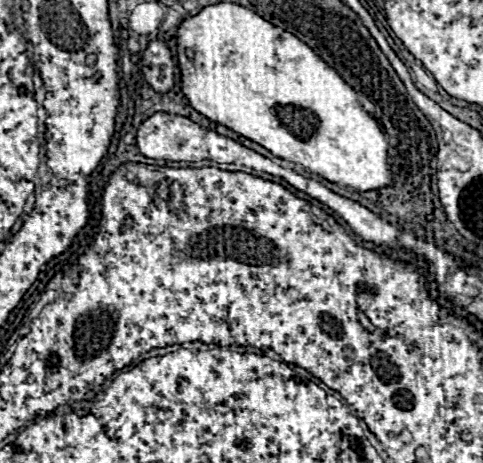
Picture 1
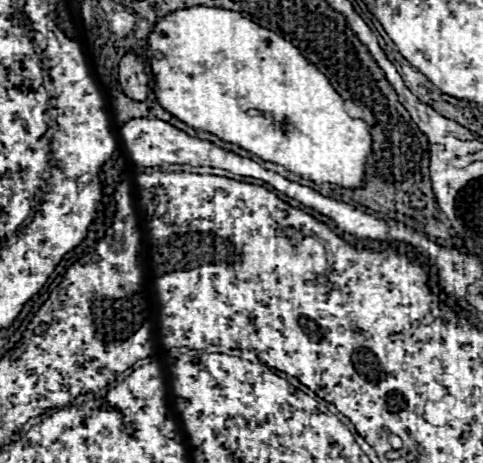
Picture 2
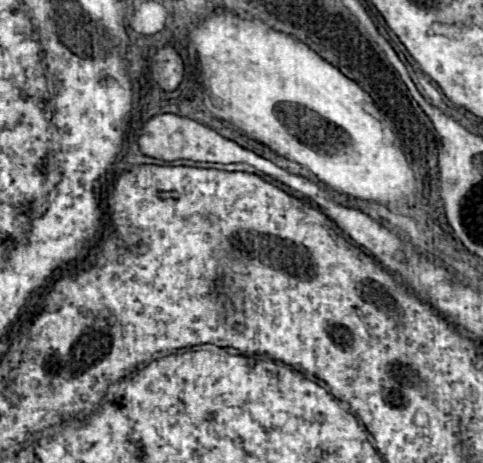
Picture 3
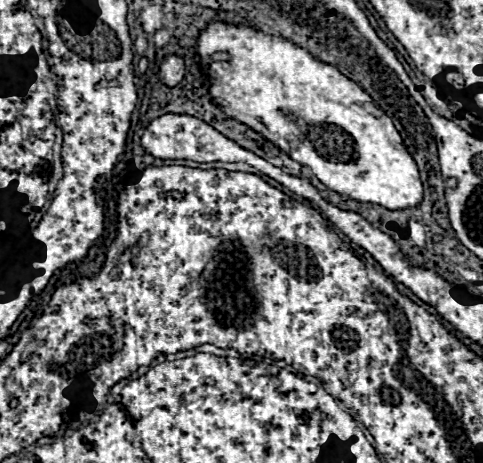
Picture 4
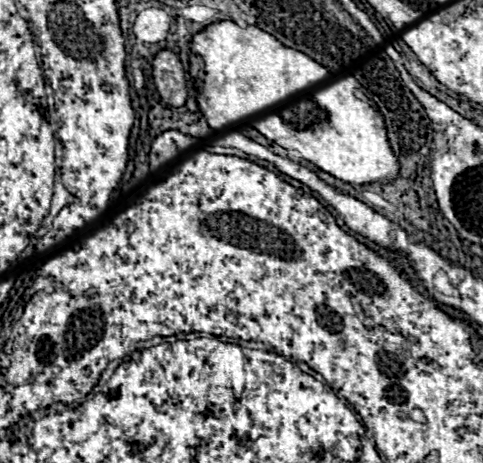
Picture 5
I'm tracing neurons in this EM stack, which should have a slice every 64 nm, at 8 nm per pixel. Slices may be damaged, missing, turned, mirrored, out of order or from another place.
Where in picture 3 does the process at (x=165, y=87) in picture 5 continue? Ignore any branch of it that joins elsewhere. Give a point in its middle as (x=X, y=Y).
(x=168, y=68)

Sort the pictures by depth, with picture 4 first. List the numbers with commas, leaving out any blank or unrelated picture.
4, 3, 5, 1, 2

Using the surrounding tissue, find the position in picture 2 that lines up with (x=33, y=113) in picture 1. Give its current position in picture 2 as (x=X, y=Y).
(x=48, y=108)

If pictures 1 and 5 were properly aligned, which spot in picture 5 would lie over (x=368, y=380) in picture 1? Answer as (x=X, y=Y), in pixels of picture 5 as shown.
(x=364, y=373)

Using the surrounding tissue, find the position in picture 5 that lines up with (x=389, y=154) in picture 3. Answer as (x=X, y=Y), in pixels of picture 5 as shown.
(x=381, y=141)

